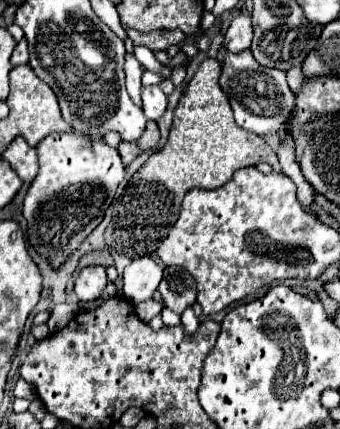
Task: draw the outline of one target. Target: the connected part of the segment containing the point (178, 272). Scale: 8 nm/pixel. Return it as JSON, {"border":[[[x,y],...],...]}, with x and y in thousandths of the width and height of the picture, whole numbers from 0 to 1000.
{"border":[[[488,622],[465,674],[476,683],[482,711],[524,734],[576,702],[576,655],[535,622]]]}

